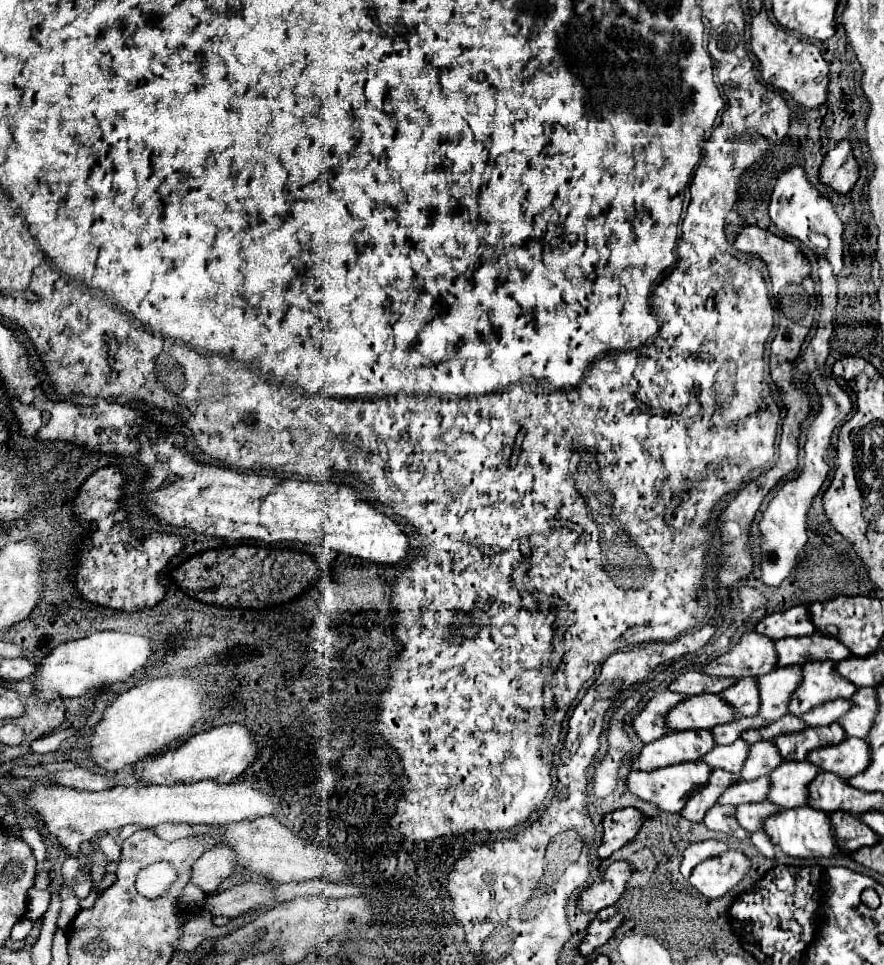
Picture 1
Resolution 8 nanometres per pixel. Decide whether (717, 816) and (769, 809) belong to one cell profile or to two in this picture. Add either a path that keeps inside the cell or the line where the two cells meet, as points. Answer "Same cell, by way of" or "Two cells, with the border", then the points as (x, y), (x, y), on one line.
Two cells, with the border (735, 806), (735, 818), (738, 820), (739, 826), (743, 827), (743, 830), (746, 830), (750, 834)

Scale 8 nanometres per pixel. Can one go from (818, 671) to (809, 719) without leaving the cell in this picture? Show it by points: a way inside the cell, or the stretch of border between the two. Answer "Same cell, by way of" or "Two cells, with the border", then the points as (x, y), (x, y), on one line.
Two cells, with the border (802, 718), (804, 713), (807, 713), (814, 707), (818, 707), (818, 705), (822, 705), (822, 703), (839, 698), (850, 700)

